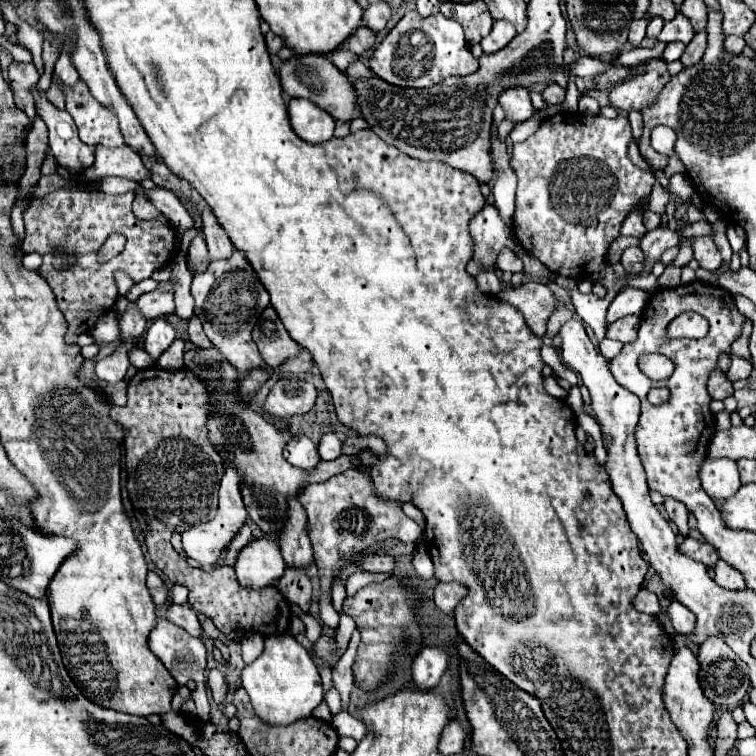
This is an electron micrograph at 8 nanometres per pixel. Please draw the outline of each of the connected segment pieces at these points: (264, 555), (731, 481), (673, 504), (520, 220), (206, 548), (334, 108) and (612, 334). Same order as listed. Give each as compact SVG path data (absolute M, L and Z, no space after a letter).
M257 538L239 552L233 568L241 586L265 588L283 576L285 562L277 542L269 538Z
M705 460L699 476L703 490L715 500L727 500L741 488L737 464L733 460Z
M665 498L665 504L663 506L665 506L667 514L669 514L669 520L677 526L679 534L681 536L687 536L689 534L689 524L687 524L689 512L687 512L685 504L681 504L679 500L673 500L673 498Z
M559 112L555 116L549 116L543 120L541 128L531 136L527 138L525 142L521 144L513 144L513 154L511 154L511 168L513 172L517 174L517 206L515 206L515 214L513 214L513 230L515 230L515 236L519 240L519 244L529 252L533 254L535 258L539 258L551 272L559 274L559 276L569 276L573 278L573 270L581 270L581 272L599 272L607 266L605 262L605 254L611 246L611 242L619 236L619 230L621 230L621 224L623 220L627 218L627 214L643 204L647 204L649 200L649 194L653 190L653 184L657 182L655 180L655 174L649 172L649 170L641 170L639 166L635 166L629 156L627 156L627 148L629 148L629 142L631 142L631 128L629 128L629 120L619 114L615 120L607 120L603 116L585 116L585 114L571 114L571 112Z
M231 466L225 468L225 476L221 480L221 488L219 488L219 510L217 510L217 516L205 524L199 524L199 526L193 526L191 530L183 532L183 548L185 552L189 554L189 558L201 562L203 566L211 566L211 564L217 564L221 552L231 544L231 540L239 534L239 530L245 526L247 522L247 510L245 510L245 504L241 500L241 494L239 494L239 474L237 470L233 470Z
M307 54L307 56L291 56L287 62L281 64L281 84L283 90L291 98L307 98L325 112L329 112L337 122L351 122L357 112L357 92L349 82L347 74L341 72L327 56Z
M625 316L621 320L615 320L607 328L605 336L611 340L619 340L623 344L629 344L629 342L637 340L637 328L639 328L639 316Z

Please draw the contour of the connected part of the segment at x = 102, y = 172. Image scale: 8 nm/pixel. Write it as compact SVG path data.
M131 146L95 148L95 164L85 170L87 180L101 180L105 176L123 176L129 180L143 180L149 176L141 156Z

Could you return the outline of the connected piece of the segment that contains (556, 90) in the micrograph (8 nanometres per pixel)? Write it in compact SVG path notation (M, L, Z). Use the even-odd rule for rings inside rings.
M551 84L551 88L547 88L543 92L543 98L549 104L563 104L563 100L565 100L565 88L561 88L559 84Z

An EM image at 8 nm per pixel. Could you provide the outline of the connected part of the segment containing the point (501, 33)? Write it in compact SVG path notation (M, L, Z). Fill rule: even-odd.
M497 20L489 32L487 38L481 40L481 48L485 54L493 54L499 48L505 48L505 44L509 44L509 40L513 40L515 36L515 26L507 20Z

